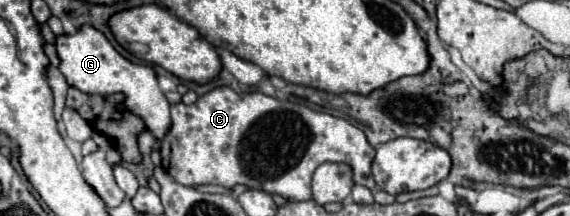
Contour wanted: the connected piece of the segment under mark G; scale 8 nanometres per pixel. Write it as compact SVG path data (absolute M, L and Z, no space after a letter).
M82 25L76 35L56 37L56 49L60 55L60 71L70 87L100 97L122 93L124 101L118 103L120 111L126 109L138 115L156 139L162 139L166 135L170 127L170 103L158 85L156 71L150 65L136 65L124 59L118 51L114 51L110 41L90 25Z

